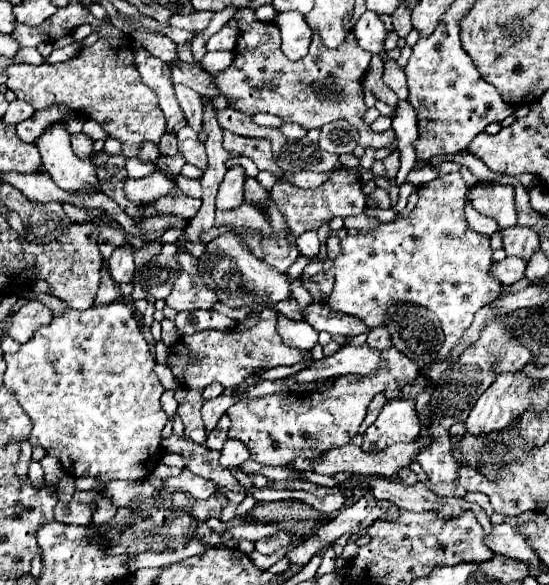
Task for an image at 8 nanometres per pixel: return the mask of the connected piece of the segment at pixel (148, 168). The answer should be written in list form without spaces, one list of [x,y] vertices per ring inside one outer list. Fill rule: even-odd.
[[[136,157],[127,159],[125,167],[128,171],[128,176],[134,179],[148,176],[156,170],[153,162],[142,162]]]

